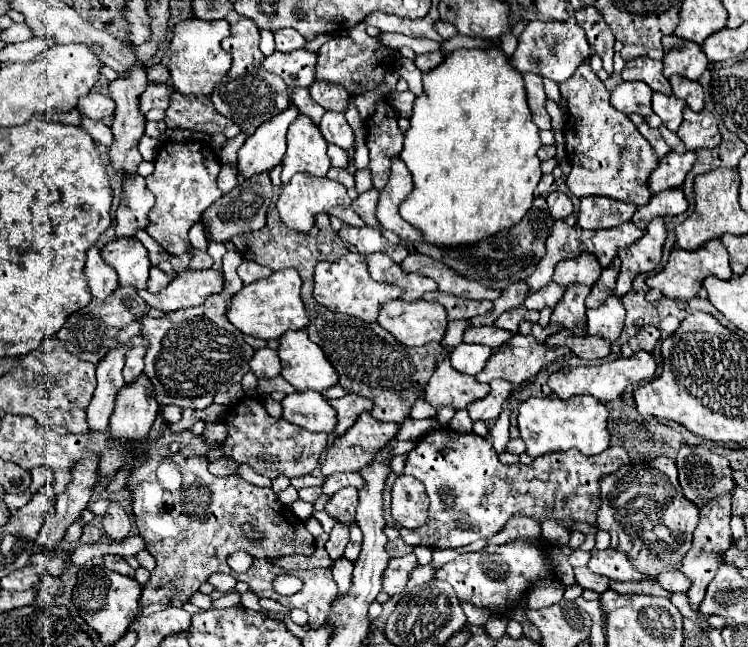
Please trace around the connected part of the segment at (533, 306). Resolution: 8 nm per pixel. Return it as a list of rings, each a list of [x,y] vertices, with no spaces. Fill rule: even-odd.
[[[550,282],[550,284],[544,286],[542,290],[538,290],[536,294],[528,296],[526,302],[524,302],[524,306],[530,308],[530,310],[542,310],[542,308],[546,308],[546,306],[554,308],[554,306],[558,304],[558,300],[562,298],[562,294],[564,294],[564,288],[562,288],[560,284]]]

